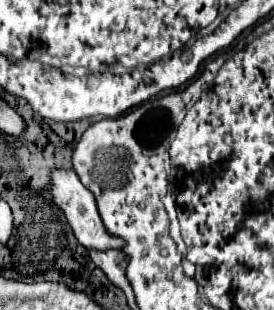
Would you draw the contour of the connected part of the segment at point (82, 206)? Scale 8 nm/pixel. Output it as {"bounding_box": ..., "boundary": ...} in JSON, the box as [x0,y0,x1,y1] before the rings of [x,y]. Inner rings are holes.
{"bounding_box":[51,171,125,251],"boundary":[[[57,171],[51,177],[51,193],[53,193],[53,199],[59,205],[59,209],[65,213],[67,223],[71,225],[77,241],[83,243],[87,249],[105,251],[105,249],[121,249],[125,245],[125,241],[121,237],[113,237],[111,233],[107,233],[107,229],[99,217],[99,211],[97,211],[95,195],[79,181],[75,171]]]}

